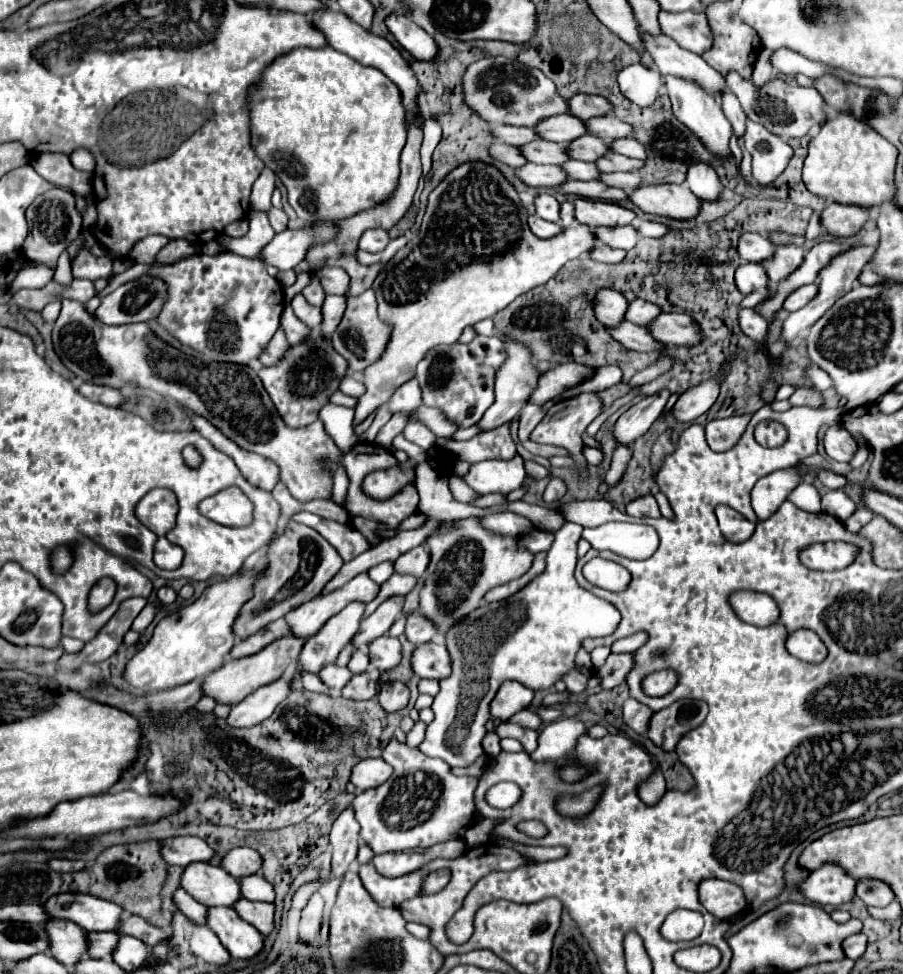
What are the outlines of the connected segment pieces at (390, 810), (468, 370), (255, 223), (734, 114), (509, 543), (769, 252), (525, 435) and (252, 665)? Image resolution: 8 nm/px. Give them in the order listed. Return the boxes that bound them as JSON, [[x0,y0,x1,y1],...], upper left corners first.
[[351,740,475,854],[415,336,505,428],[217,210,275,258],[719,88,747,136],[419,516,533,634],[737,232,775,262],[519,404,545,442],[201,636,305,706]]

